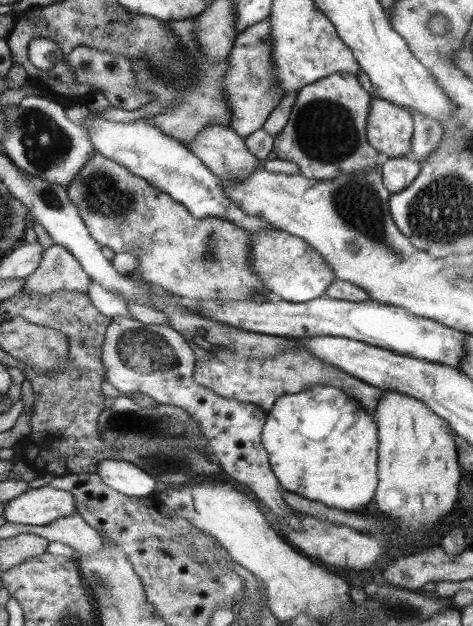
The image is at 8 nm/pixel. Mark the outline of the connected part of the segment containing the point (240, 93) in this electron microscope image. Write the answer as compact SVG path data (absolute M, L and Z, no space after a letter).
M268 20L250 26L235 38L232 51L227 57L228 69L223 77L222 98L228 110L232 112L232 119L230 119L232 129L237 131L242 138L262 129L264 122L268 120L270 113L280 104L284 96L273 78L276 68L271 59L272 38L270 34L271 25Z

